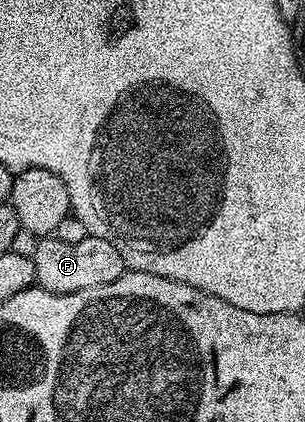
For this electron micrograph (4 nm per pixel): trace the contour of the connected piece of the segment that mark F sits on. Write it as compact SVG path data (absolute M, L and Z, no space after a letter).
M54 236L38 239L35 251L30 251L30 258L35 265L35 282L44 290L55 294L81 292L101 284L109 284L125 273L121 252L109 240L87 237L81 244L65 244L65 240Z

